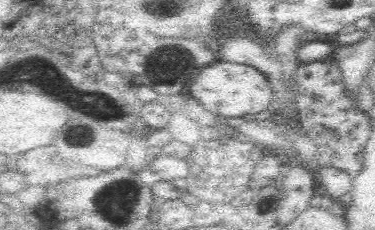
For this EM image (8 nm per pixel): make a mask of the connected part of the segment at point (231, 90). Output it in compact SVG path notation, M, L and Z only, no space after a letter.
M223 59L216 60L207 68L203 67L185 90L185 94L201 103L207 112L221 118L252 117L255 113L267 111L272 92L265 75L259 70Z

